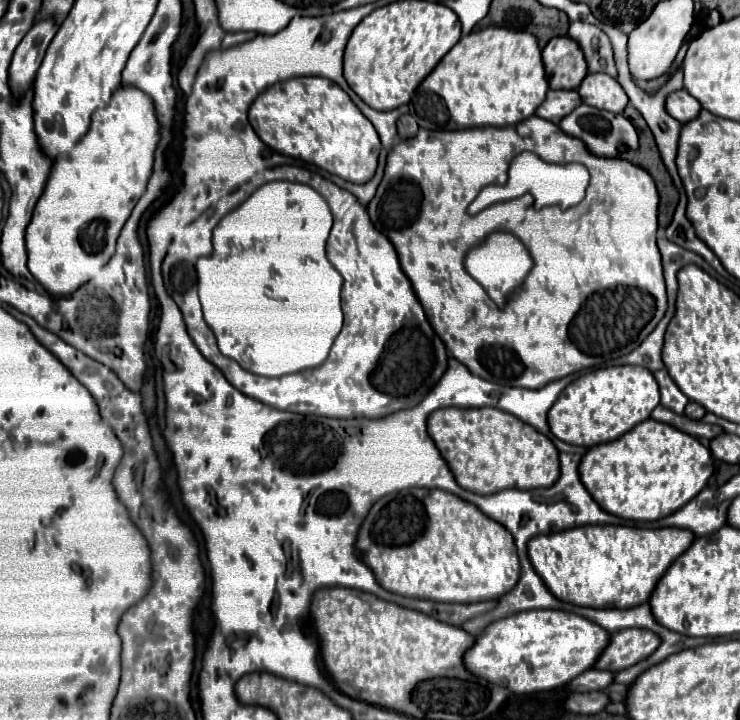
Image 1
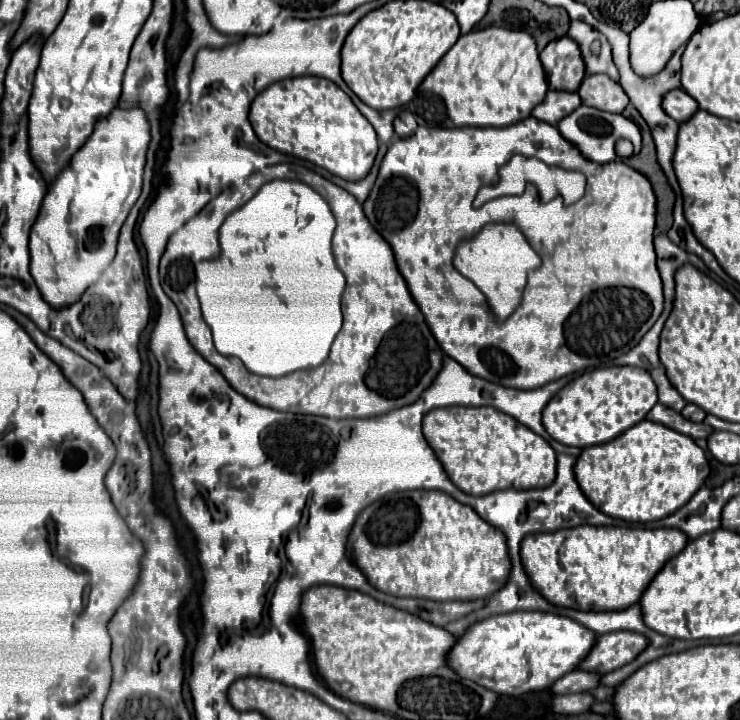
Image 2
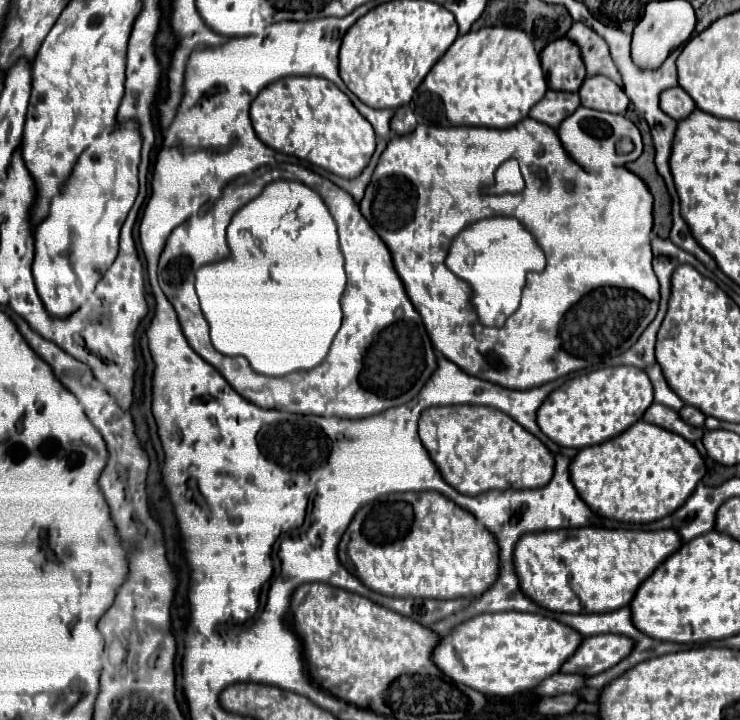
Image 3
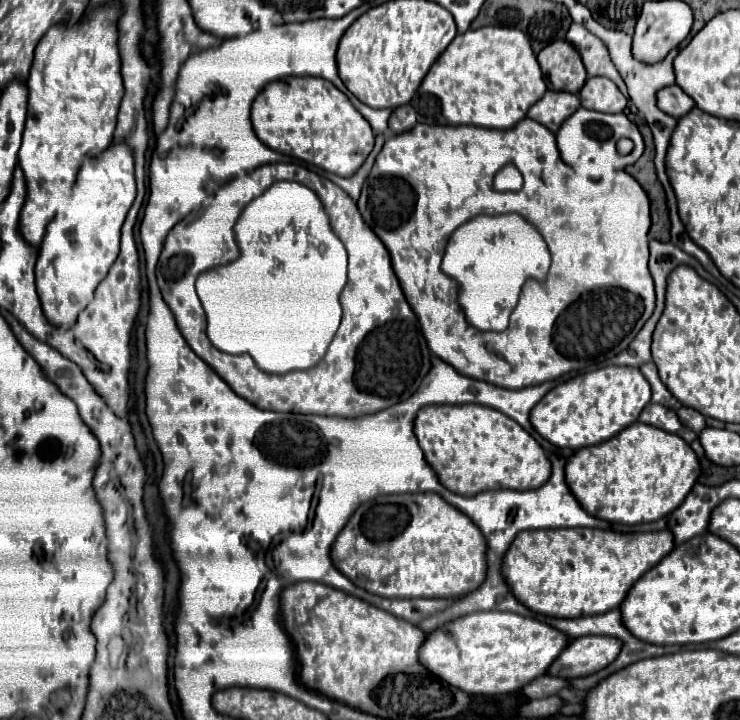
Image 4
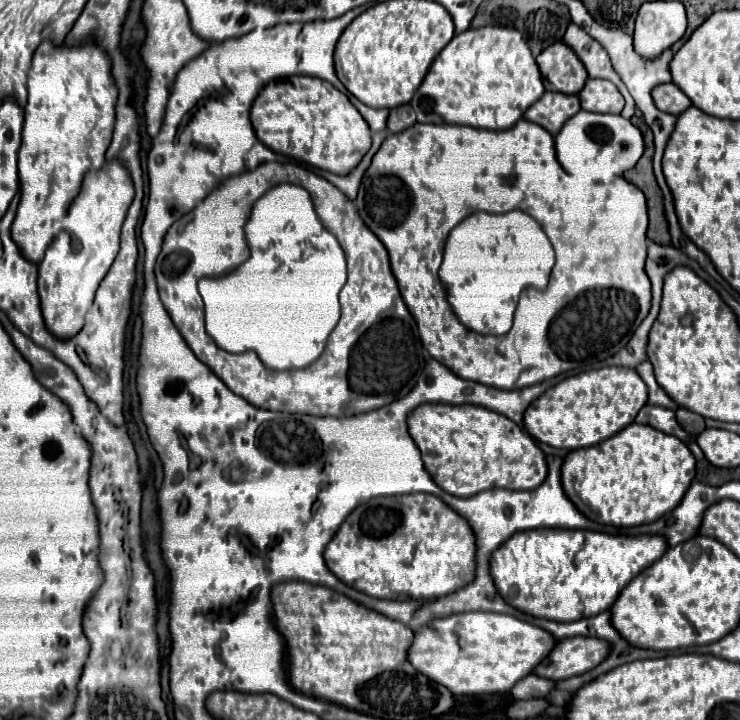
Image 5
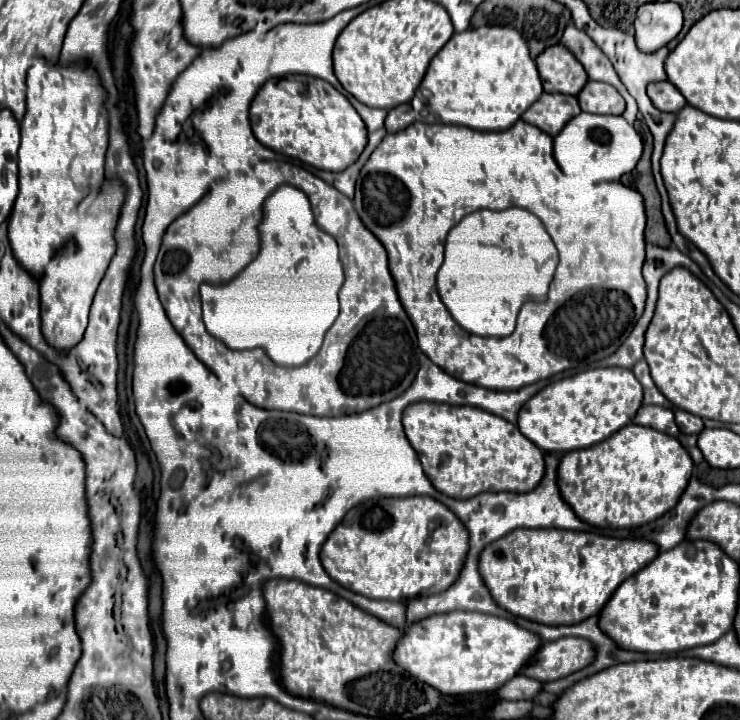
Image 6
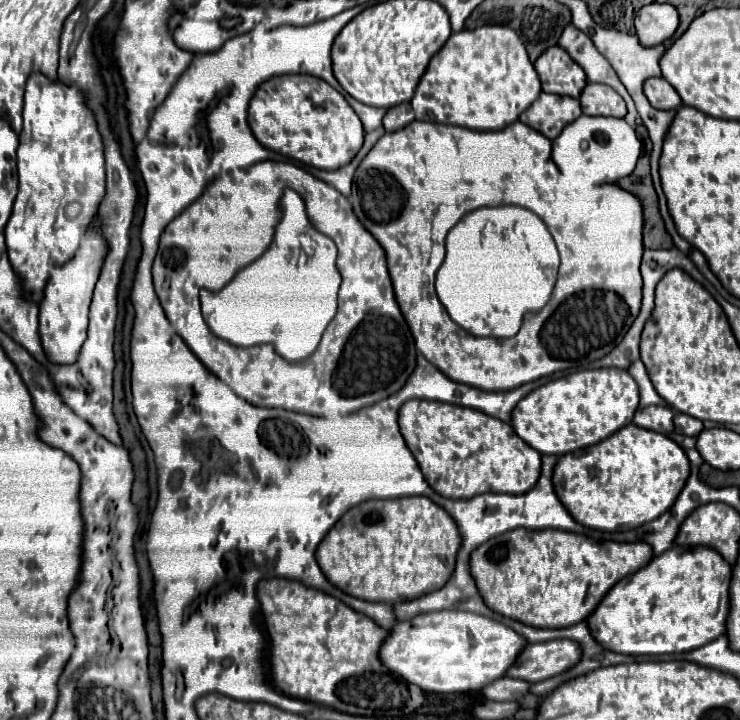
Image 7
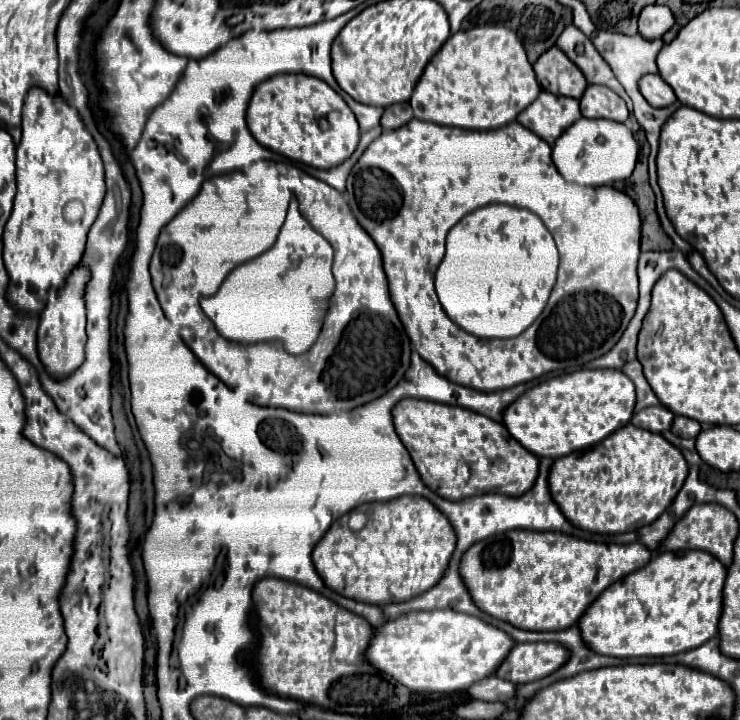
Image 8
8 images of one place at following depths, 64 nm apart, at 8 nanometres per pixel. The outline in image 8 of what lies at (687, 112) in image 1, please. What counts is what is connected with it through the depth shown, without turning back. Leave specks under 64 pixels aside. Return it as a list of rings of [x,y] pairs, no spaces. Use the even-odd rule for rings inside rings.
[[[646,74],[644,80],[640,80],[638,88],[640,88],[640,94],[648,100],[648,104],[656,108],[664,108],[676,102],[672,88],[668,88],[668,84],[658,74]]]

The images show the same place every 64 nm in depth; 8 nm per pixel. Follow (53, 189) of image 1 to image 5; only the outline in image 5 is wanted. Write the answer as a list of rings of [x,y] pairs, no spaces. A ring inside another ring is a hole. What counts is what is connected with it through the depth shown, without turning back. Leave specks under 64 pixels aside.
[[[112,160],[106,162],[100,172],[88,172],[80,194],[70,206],[70,214],[58,222],[60,228],[56,238],[38,266],[38,294],[44,324],[46,330],[58,340],[68,340],[82,330],[94,292],[118,254],[120,226],[130,202],[132,180],[128,180],[124,166],[118,160]]]

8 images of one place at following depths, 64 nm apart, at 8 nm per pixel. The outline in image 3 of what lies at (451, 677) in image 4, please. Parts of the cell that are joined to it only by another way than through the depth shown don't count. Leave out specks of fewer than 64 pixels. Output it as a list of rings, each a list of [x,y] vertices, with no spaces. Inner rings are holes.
[[[478,614],[442,636],[430,658],[456,684],[470,686],[488,696],[512,696],[532,690],[540,680],[556,674],[560,664],[572,656],[580,638],[572,628],[542,614]]]

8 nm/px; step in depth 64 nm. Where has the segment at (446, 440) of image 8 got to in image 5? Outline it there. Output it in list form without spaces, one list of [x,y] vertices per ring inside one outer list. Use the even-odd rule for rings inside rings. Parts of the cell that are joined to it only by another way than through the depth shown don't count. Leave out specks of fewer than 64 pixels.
[[[420,404],[408,414],[408,432],[422,452],[428,474],[452,496],[466,498],[488,488],[532,490],[548,474],[538,444],[518,424],[482,406]]]

